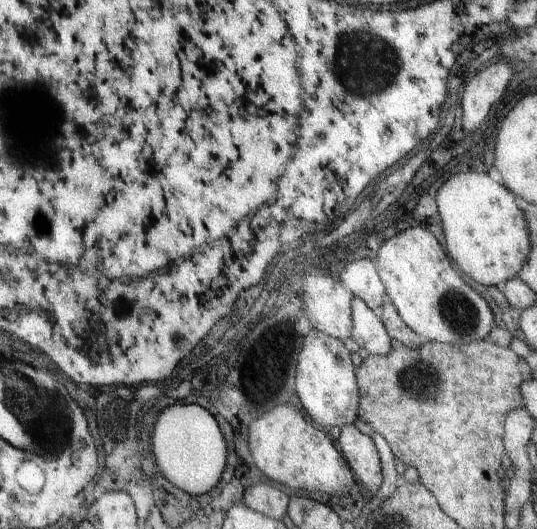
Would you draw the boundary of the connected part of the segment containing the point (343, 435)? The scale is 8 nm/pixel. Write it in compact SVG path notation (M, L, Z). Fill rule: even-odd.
M345 425L340 428L335 441L357 484L373 494L382 483L382 476L380 460L371 437L362 434L353 425Z

